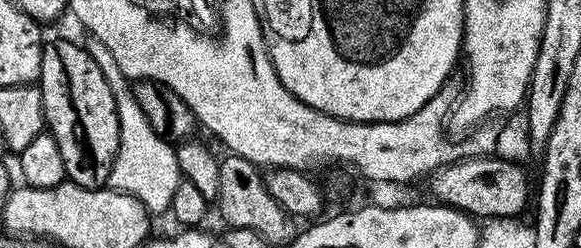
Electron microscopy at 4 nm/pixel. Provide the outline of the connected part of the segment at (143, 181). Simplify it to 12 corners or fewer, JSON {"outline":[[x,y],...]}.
{"outline":[[99,38],[86,51],[110,82],[120,144],[109,185],[165,215],[180,181],[175,147],[144,116]]}

